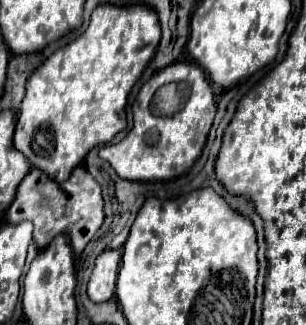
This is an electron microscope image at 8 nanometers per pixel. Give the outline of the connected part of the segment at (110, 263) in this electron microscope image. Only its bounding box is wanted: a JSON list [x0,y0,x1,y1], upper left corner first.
[88,249,122,303]

